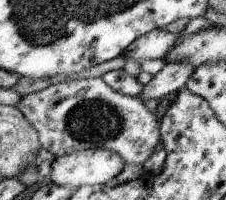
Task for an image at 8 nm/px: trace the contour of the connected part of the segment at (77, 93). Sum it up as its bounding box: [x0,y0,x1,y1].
[17,78,161,164]

